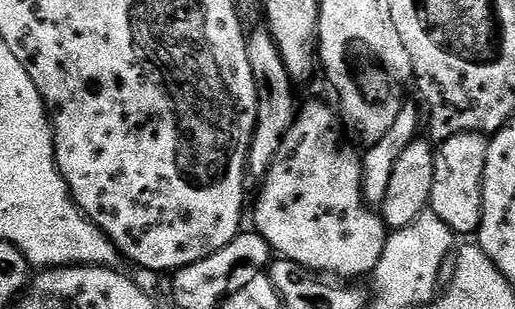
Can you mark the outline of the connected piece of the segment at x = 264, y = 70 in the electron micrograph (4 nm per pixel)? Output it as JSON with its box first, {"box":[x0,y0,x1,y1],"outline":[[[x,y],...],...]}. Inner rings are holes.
{"box":[247,30,295,178],"outline":[[[267,30],[248,33],[247,58],[251,62],[251,74],[255,78],[255,90],[257,91],[257,122],[253,131],[253,142],[249,147],[247,172],[250,177],[264,178],[279,150],[281,140],[295,119],[295,107],[293,108],[295,84],[290,80],[285,63],[282,62],[275,42]]]}

